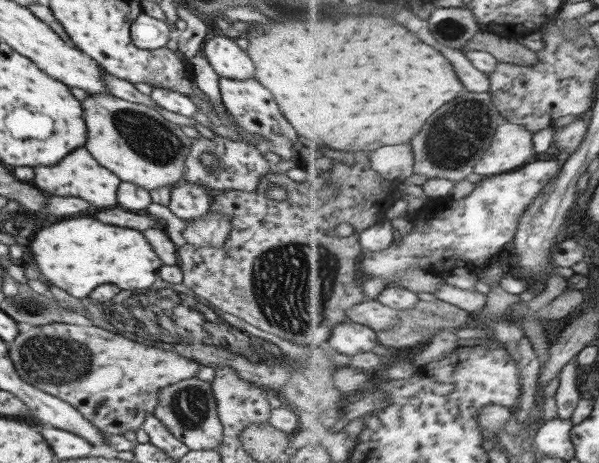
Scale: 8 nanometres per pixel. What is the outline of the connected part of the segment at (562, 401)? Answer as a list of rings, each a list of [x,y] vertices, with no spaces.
[[[576,361],[570,362],[566,368],[562,368],[559,376],[559,387],[554,396],[557,405],[557,415],[564,420],[570,420],[573,417],[582,400],[582,394],[578,390],[576,368]]]

